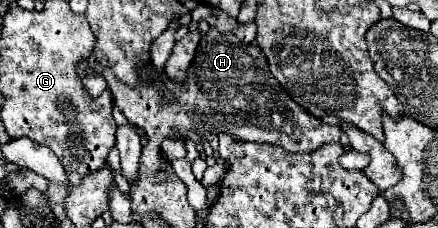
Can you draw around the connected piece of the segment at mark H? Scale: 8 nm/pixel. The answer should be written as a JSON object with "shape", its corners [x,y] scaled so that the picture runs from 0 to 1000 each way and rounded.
{"shape":[[[479,118],[457,171],[447,250],[411,373],[379,320],[361,320],[356,364],[329,355],[324,382],[265,364],[256,373],[256,408],[283,513],[324,557],[338,618],[352,627],[370,627],[374,610],[420,618],[429,575],[457,592],[516,583],[548,618],[635,636],[658,671],[708,671],[740,627],[776,610],[776,557],[740,548],[662,434],[616,320],[607,241],[598,241],[589,197],[562,197],[539,154],[502,145],[493,118]]]}

